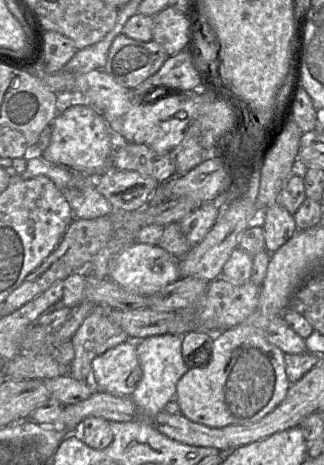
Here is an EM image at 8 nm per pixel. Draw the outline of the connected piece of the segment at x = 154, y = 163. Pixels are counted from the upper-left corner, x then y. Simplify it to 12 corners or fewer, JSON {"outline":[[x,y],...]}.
{"outline":[[127,143],[114,152],[114,169],[164,183],[176,176],[170,154]]}

